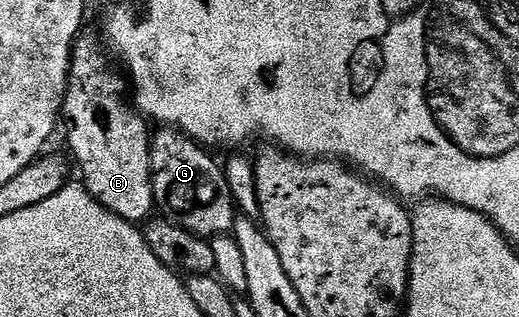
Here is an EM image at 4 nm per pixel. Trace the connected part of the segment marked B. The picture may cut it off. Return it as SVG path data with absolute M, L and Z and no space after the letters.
M81 34L72 46L72 65L68 71L68 89L64 91L63 123L68 123L68 148L80 167L79 179L88 193L106 210L118 214L127 224L139 225L153 215L156 208L152 167L150 166L150 124L124 97L126 80L112 69L113 61L99 39Z

